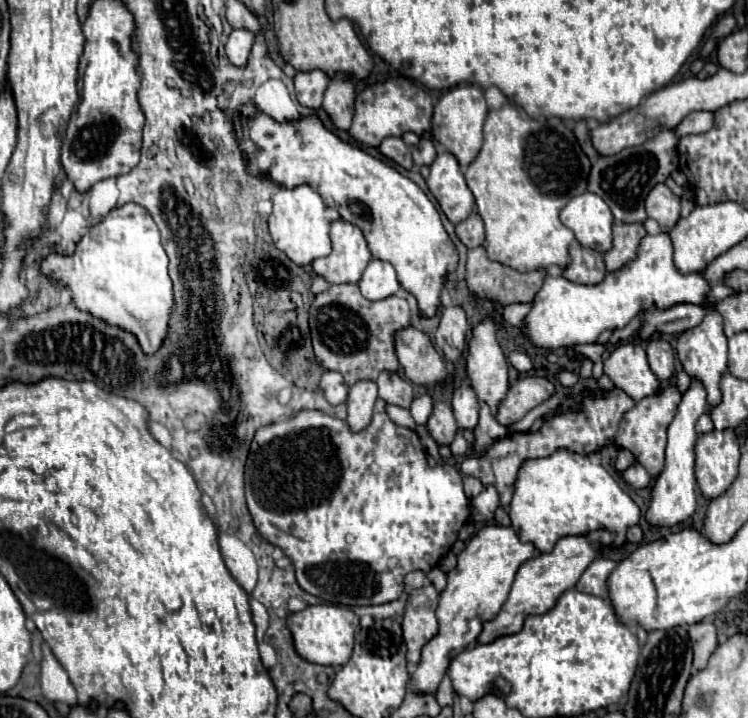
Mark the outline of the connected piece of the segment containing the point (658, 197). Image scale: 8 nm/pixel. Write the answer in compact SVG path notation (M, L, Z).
M660 183L646 197L646 213L650 219L670 229L680 217L680 197L674 195L664 183Z

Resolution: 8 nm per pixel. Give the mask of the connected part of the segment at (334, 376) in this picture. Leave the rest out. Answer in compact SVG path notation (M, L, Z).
M326 371L326 373L322 375L322 379L320 379L320 387L322 387L326 399L328 399L332 405L344 403L346 397L348 397L348 389L350 389L350 387L346 385L344 377L342 377L340 373L336 373L336 371Z

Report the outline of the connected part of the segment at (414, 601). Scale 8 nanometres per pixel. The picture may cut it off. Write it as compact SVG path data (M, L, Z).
M432 583L414 589L408 595L402 631L404 643L408 647L406 659L410 665L416 665L420 661L422 647L438 633L436 607L438 607L438 591L434 589Z

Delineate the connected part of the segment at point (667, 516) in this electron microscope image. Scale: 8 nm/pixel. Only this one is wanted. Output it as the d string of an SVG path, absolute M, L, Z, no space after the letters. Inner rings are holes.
M692 381L690 389L682 395L678 411L668 427L668 447L666 447L666 465L656 485L652 489L652 501L646 513L646 519L652 525L666 525L672 527L688 519L696 509L696 477L694 477L694 445L696 445L696 421L702 413L706 413L706 391L702 389L700 381Z

